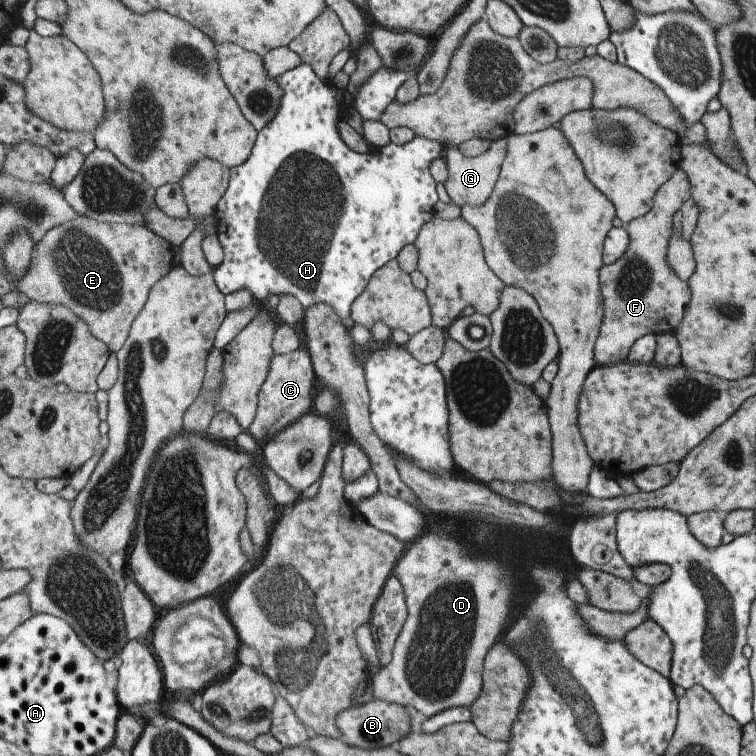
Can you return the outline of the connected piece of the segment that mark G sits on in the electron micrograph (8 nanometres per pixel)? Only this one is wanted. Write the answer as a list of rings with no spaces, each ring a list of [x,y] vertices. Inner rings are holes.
[[[502,137],[491,141],[488,150],[475,157],[467,157],[458,145],[445,146],[443,156],[447,162],[447,179],[444,184],[452,203],[460,208],[464,205],[477,207],[483,205],[490,198],[507,153],[507,138]]]

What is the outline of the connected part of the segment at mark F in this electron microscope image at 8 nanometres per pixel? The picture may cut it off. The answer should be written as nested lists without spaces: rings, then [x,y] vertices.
[[[680,168],[676,169],[676,172],[656,191],[652,208],[625,226],[629,236],[626,252],[614,262],[603,264],[600,267],[599,287],[603,296],[603,321],[594,349],[597,365],[610,366],[627,361],[633,342],[644,335],[675,332],[683,321],[692,293],[687,281],[683,281],[667,261],[668,245],[673,235],[672,216],[677,210],[682,211],[681,235],[690,242],[697,227],[699,206],[691,197],[691,184],[688,176]]]

